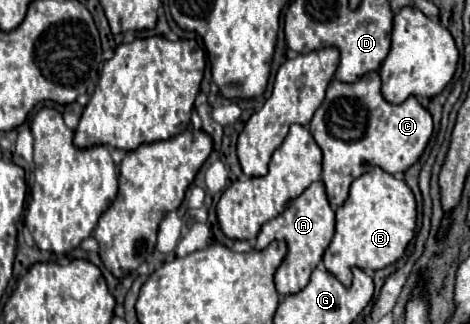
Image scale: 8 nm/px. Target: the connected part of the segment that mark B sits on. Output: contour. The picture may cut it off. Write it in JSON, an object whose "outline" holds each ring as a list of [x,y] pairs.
{"outline":[[[374,167],[350,187],[350,197],[336,209],[336,235],[324,253],[324,267],[344,285],[352,283],[352,267],[364,271],[384,269],[404,257],[416,233],[416,199],[410,187],[394,175]]]}

